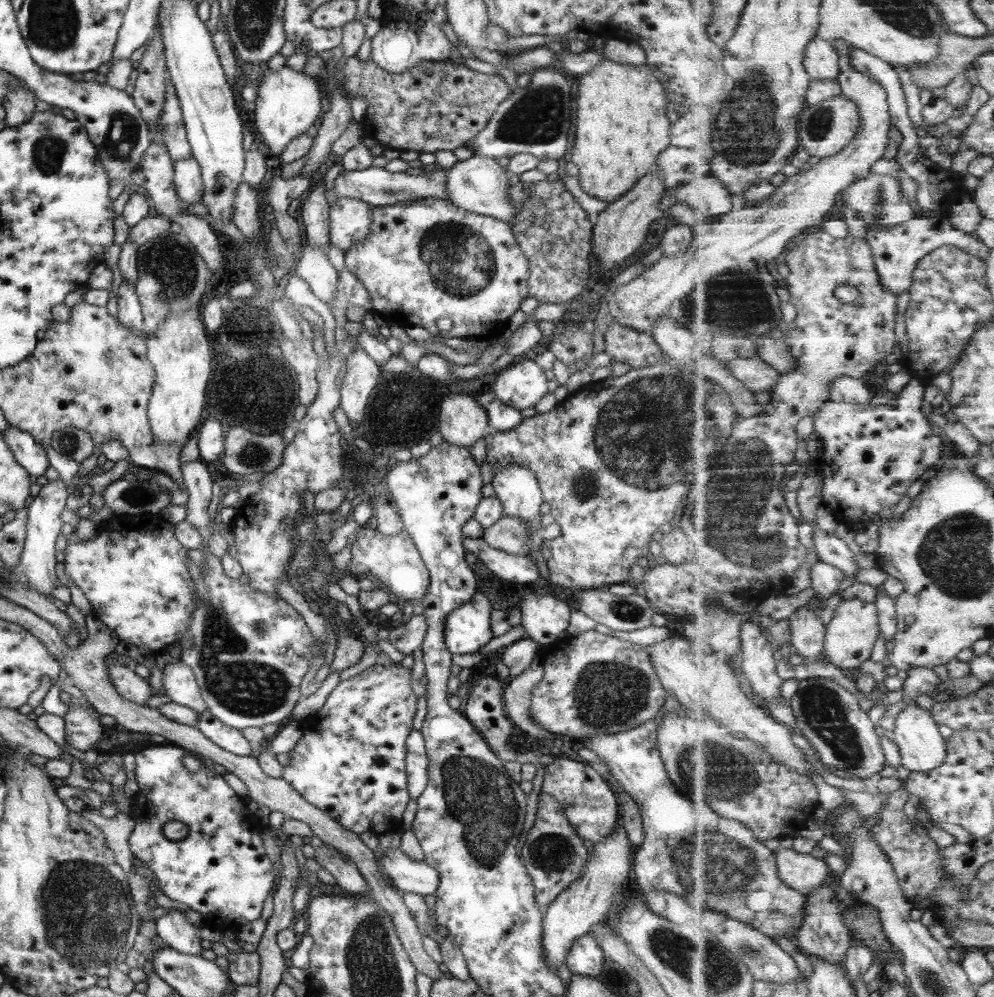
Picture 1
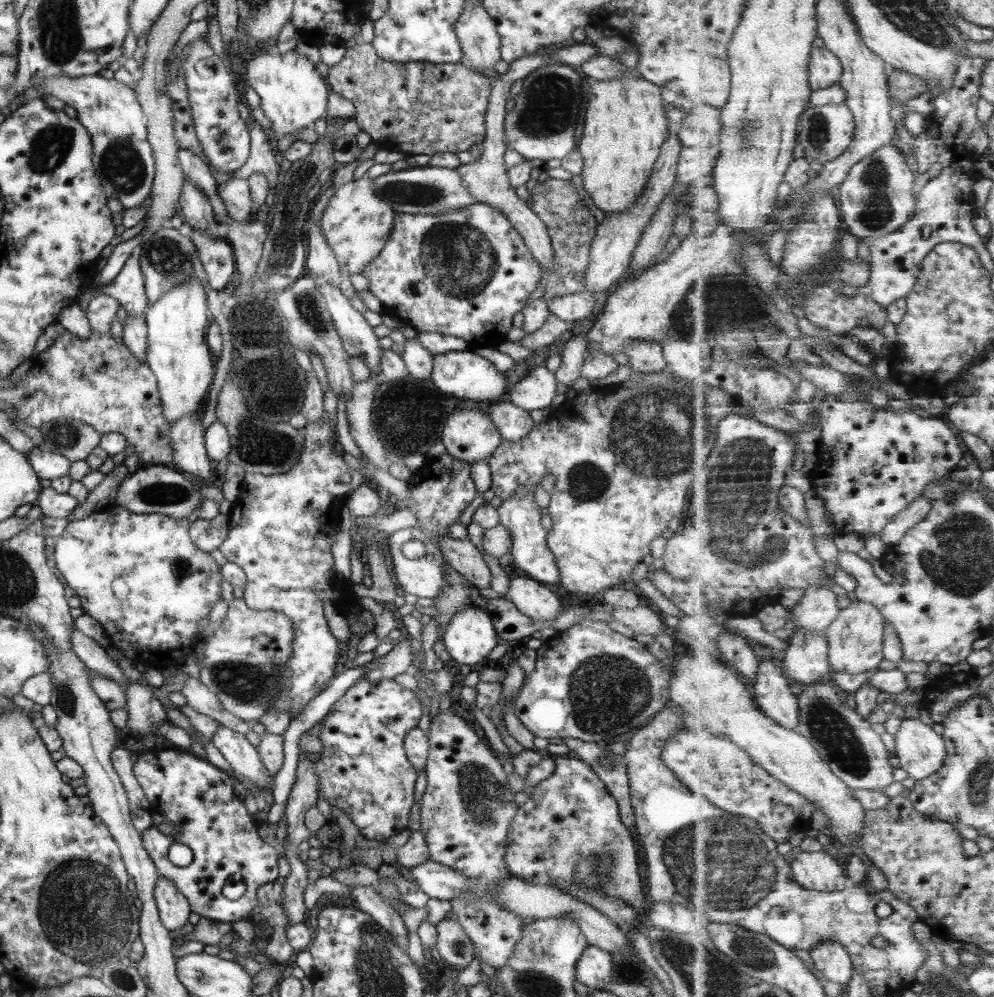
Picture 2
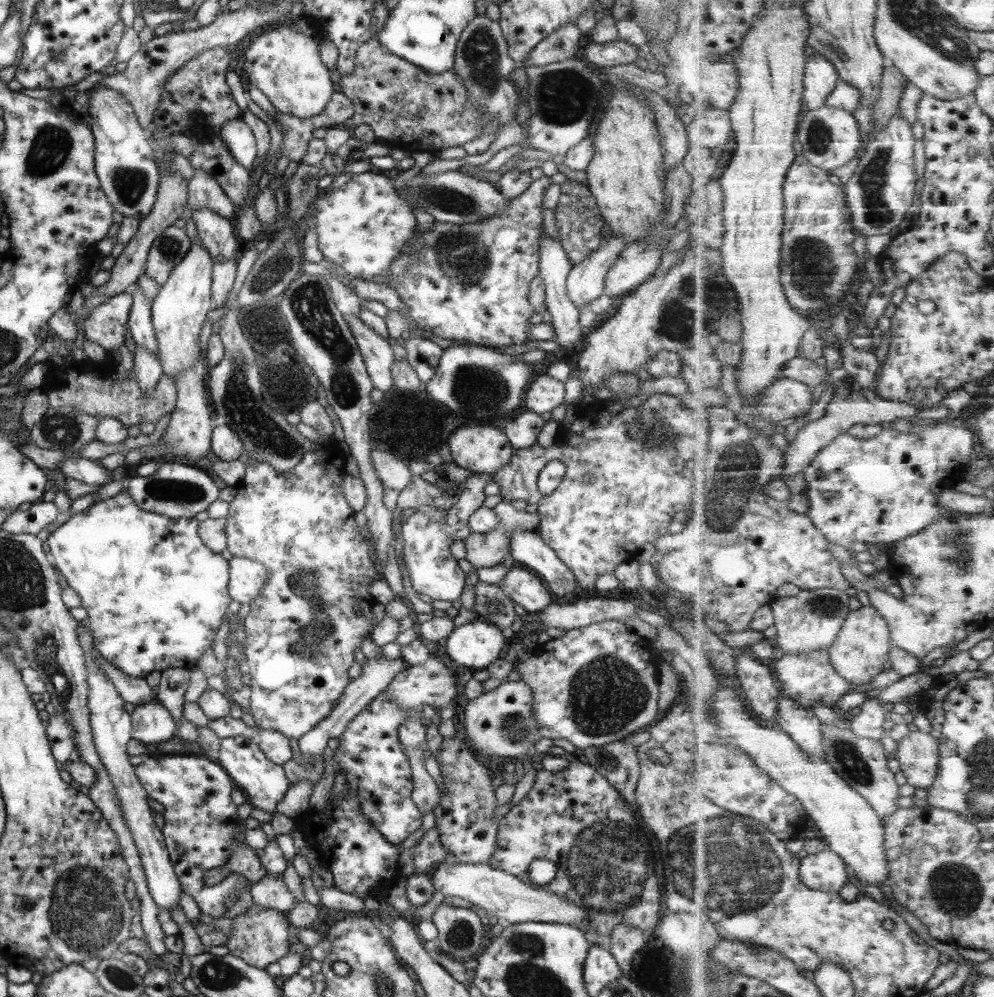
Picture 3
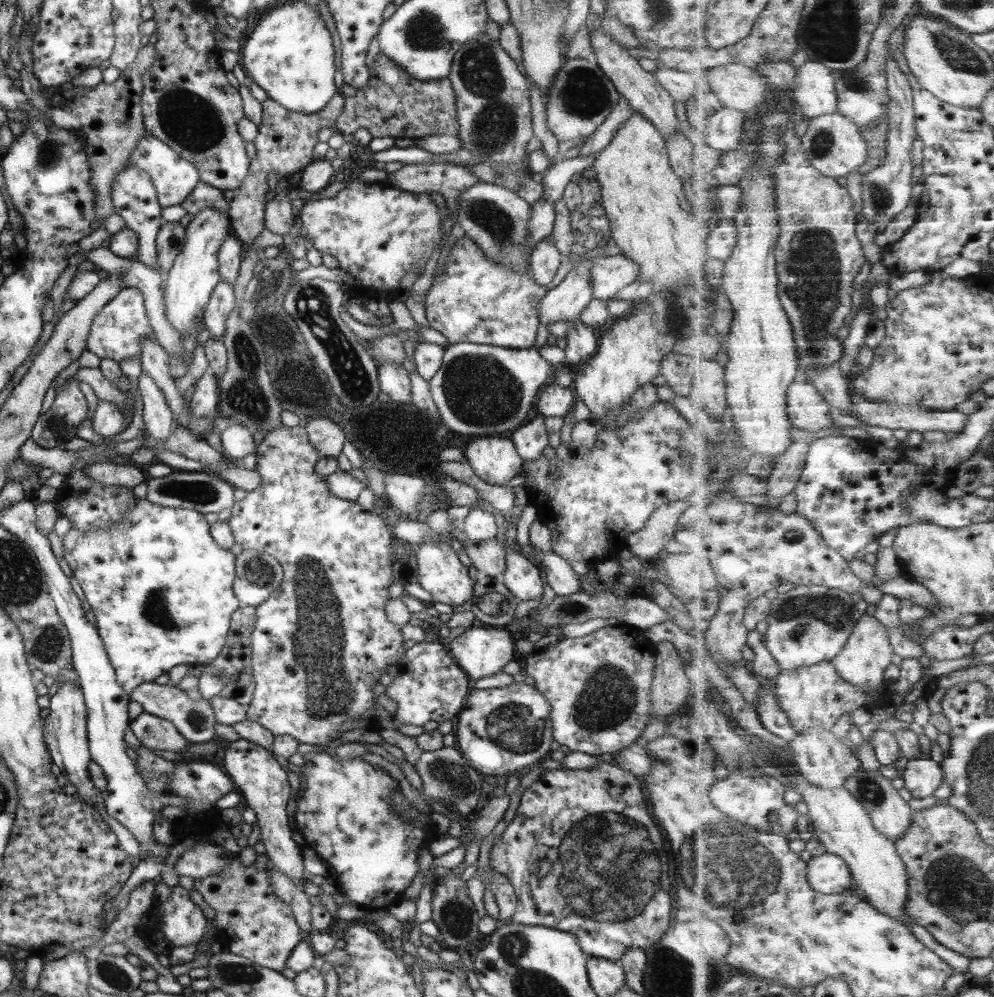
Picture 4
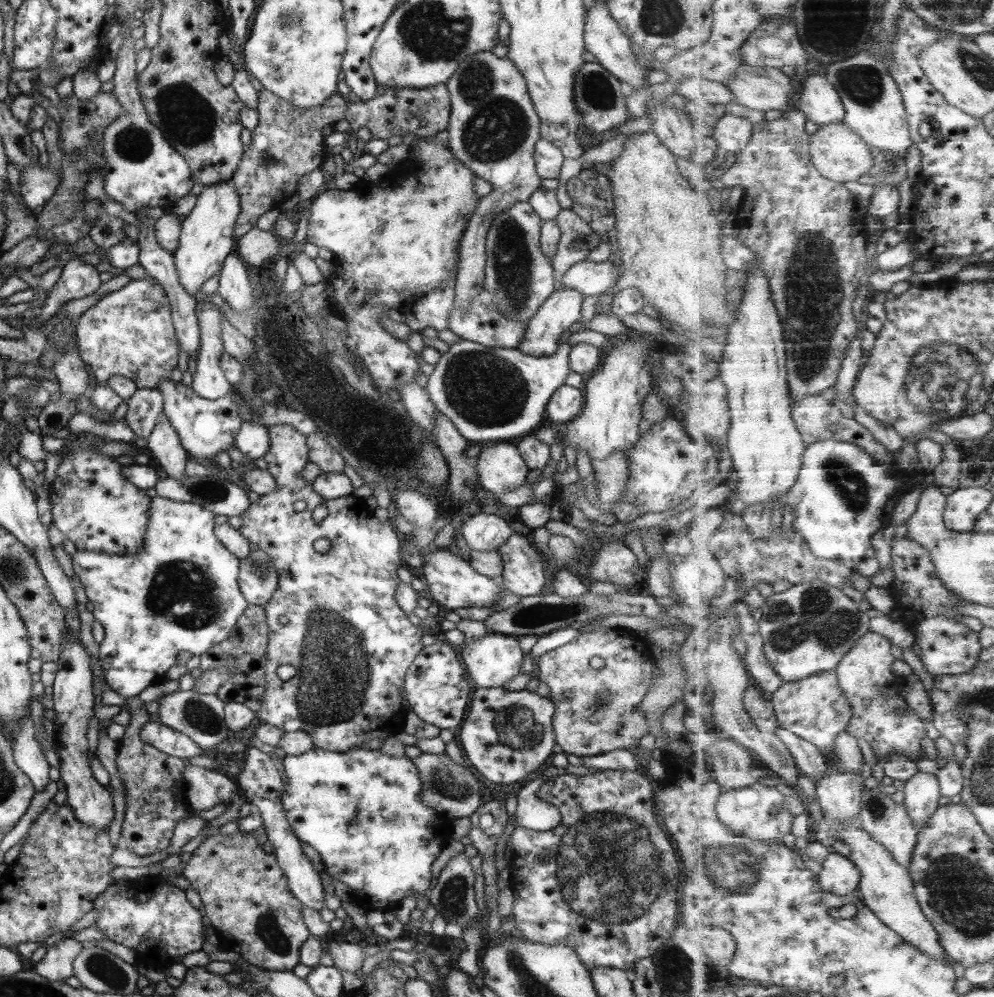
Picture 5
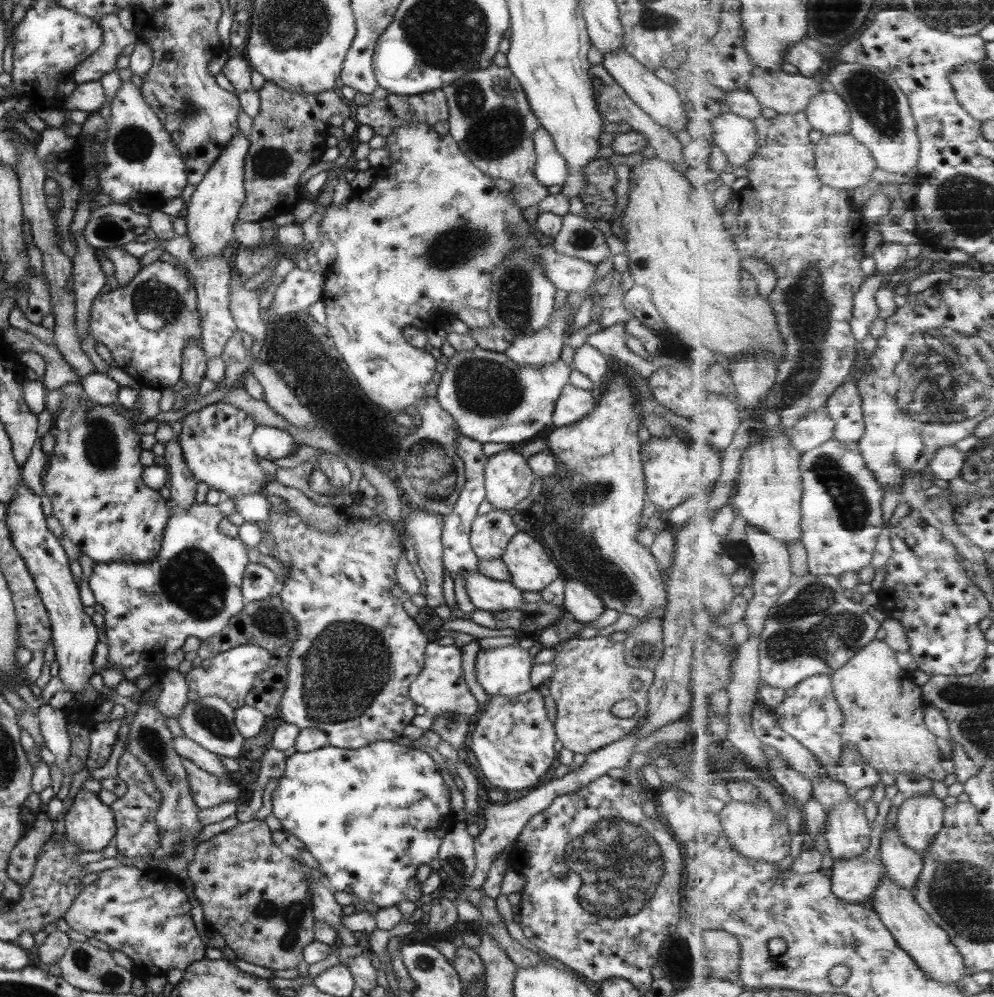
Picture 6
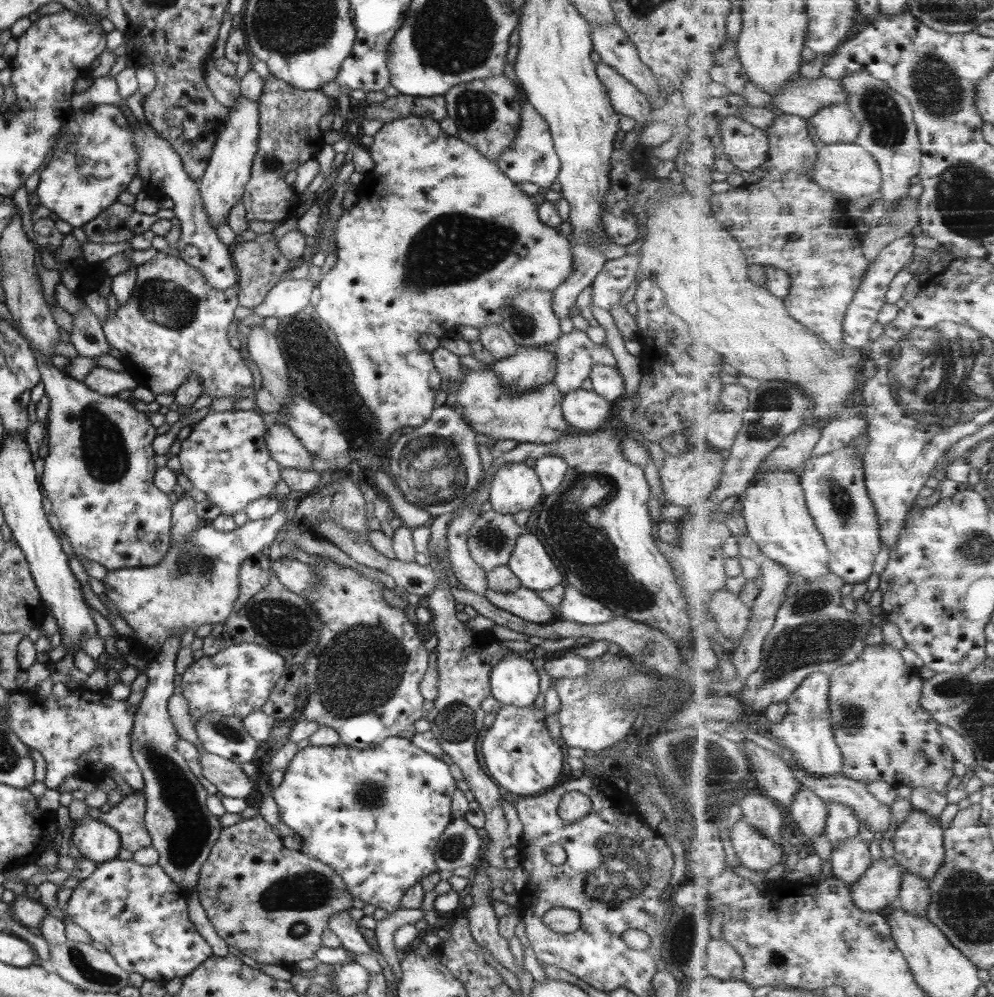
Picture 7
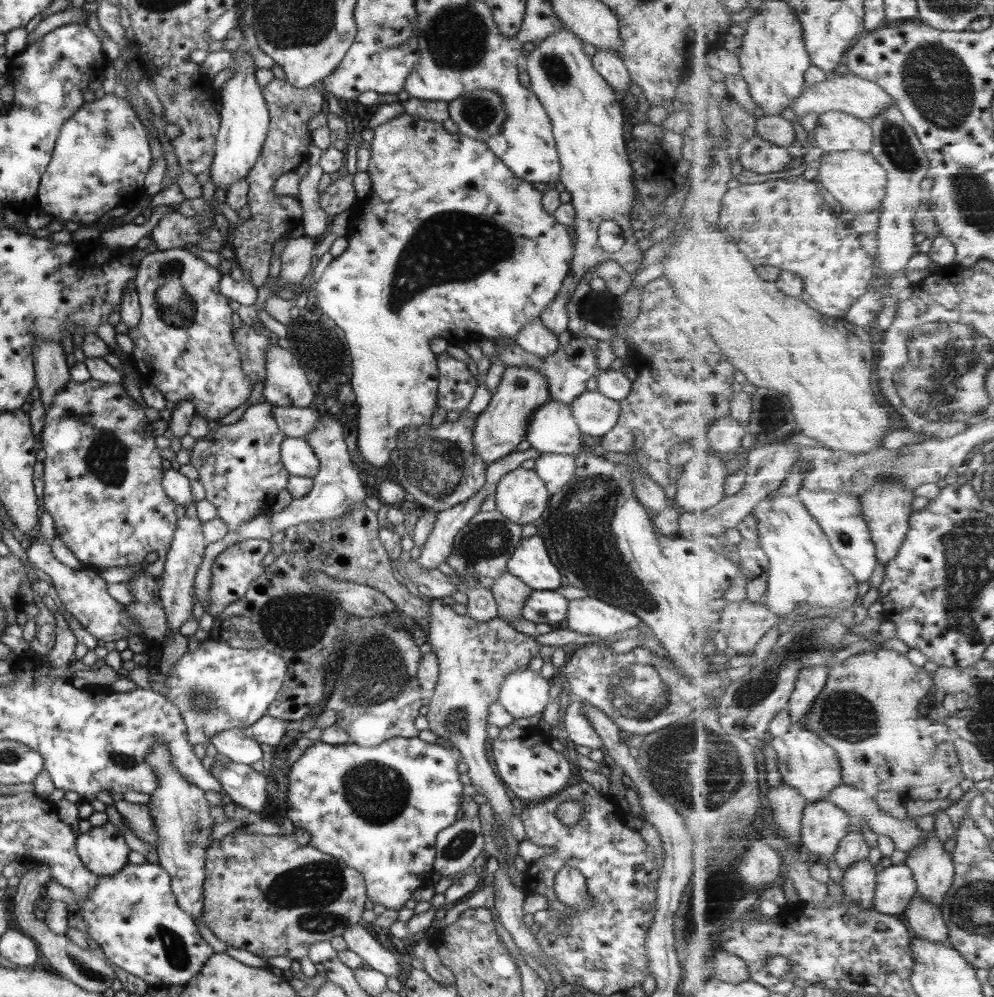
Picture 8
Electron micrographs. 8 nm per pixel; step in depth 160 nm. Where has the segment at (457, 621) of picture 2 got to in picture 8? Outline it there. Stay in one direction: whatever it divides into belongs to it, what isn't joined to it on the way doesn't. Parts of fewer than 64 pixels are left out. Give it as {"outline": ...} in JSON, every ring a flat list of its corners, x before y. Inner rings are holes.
{"outline":[[525,667,505,676,498,690,497,701,513,718,541,714,548,704,547,691,552,683]]}

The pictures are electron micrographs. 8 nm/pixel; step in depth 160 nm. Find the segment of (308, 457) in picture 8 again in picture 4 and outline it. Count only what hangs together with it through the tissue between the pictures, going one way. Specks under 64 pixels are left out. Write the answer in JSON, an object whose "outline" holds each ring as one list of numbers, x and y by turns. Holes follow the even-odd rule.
{"outline":[[223,424,220,431,220,443,223,456,228,461,244,458,255,451,252,433,240,424]]}

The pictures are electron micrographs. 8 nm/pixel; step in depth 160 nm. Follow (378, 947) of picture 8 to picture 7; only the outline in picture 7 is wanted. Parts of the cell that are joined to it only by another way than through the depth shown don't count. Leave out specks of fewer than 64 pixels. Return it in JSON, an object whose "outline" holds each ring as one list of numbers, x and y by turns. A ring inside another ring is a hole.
{"outline":[[347,911,333,913,328,920,327,929,339,939,340,947,349,950,353,955,374,953,359,933,358,923,351,919]]}

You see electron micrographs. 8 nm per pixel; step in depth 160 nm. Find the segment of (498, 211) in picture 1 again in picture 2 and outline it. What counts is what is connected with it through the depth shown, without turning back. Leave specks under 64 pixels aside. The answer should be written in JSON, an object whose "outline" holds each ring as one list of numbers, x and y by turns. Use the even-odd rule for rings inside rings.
{"outline":[[554,46,542,48,541,50,531,53,531,55,517,58,508,63,509,67,502,74,498,74,496,79,492,80,491,92,488,98,488,106,486,109,485,118,485,132,481,142,482,152,479,159,474,159,467,164,460,164,456,171,460,174,461,182,465,188,468,188,470,195,476,200,477,203,488,204,491,208,500,210,500,213,512,224,512,227,519,233,519,236,523,239,526,249,531,253,533,259,539,264,541,271,549,274,550,269,553,268,552,250,550,249,549,237,547,236,546,228,542,225,540,218,532,212,532,210,526,205,525,201,522,201,517,197,514,188,509,182,507,171,508,168,503,162,503,152,506,151,506,146,502,141,503,136,503,120,505,118,505,102,509,95,509,86,515,82,515,80,521,80,525,78,532,70,540,67,547,61,547,54,554,49]]}

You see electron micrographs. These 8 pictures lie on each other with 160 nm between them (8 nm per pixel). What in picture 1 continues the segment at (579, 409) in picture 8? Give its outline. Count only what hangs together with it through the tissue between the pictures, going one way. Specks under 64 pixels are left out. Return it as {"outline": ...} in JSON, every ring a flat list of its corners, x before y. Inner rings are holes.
{"outline":[[532,359,506,366,492,380,492,393,497,400,515,410,533,407,547,392,543,371]]}

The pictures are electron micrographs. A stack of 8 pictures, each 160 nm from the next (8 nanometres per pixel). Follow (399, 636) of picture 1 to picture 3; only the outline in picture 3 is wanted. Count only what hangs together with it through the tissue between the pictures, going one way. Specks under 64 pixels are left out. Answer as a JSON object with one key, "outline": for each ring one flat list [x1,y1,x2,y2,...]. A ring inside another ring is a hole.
{"outline":[[366,659,362,661,360,666,361,673,355,679,345,685,343,692,337,697,335,704,329,709,329,714,325,716,323,720,320,720,309,730,305,732,303,736,299,736,297,745,299,748,299,756,305,762,313,764,313,759,317,758,319,754,322,754,323,748,326,747,327,741,333,738,339,738,345,730,346,724,352,720,352,718,365,708,366,704,369,704,379,693,383,693,388,687,388,684,396,677,398,672,404,669,406,662,399,659]]}

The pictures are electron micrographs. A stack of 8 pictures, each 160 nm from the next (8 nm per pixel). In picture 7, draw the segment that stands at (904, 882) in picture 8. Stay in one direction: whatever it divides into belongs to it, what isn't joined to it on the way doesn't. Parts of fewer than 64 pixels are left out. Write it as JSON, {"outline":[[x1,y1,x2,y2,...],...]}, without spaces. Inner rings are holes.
{"outline":[[895,857,875,859,851,889,859,908,887,913,899,904,901,885,907,869]]}

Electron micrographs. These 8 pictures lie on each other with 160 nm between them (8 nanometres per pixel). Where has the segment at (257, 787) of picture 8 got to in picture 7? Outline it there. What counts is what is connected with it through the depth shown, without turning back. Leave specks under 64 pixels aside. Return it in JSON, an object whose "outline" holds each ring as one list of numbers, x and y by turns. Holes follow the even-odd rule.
{"outline":[[208,752,198,755,201,774,215,786,219,796,245,799,253,791,253,783,243,774,239,765]]}

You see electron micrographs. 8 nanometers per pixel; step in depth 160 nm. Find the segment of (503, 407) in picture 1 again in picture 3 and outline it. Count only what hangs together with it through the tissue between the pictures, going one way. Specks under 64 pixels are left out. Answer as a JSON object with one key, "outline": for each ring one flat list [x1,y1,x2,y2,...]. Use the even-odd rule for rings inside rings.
{"outline":[[526,409,509,417,502,424,501,429,511,447,517,450,519,448,529,448,536,443,536,436,544,422,539,414]]}

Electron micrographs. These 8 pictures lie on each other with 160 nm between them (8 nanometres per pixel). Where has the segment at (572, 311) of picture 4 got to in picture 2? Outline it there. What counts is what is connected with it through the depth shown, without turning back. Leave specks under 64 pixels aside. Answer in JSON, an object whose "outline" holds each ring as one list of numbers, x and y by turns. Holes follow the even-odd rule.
{"outline":[[670,125,665,142,660,146,659,156,655,159,646,185,641,191,640,197,625,210,618,213,605,213,604,218,596,225,595,236,590,244,589,261,585,269,585,288,591,293,607,290,619,283,619,278,624,278,627,265,631,261,633,249,638,245,643,229,650,218,656,213,661,201,674,190,676,184,676,166,679,156,679,139,674,135,675,126]]}

